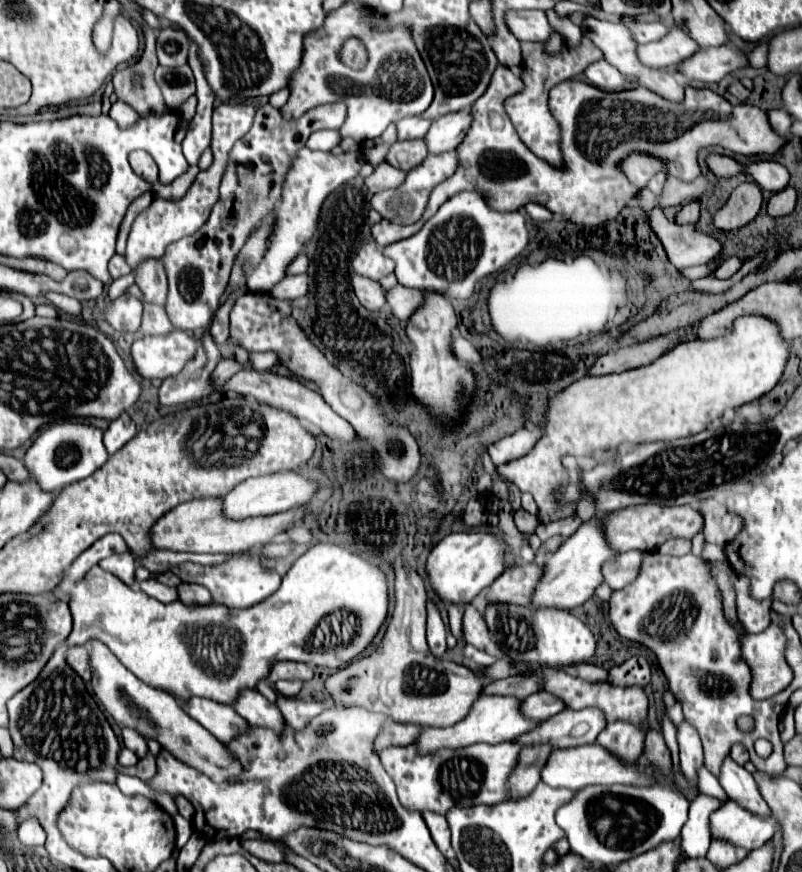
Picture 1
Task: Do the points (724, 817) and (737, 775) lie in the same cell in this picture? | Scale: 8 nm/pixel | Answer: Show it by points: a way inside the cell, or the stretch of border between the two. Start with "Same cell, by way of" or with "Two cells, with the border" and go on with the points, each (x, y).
Two cells, with the border (730, 799), (759, 816), (765, 817), (766, 815), (773, 814)

